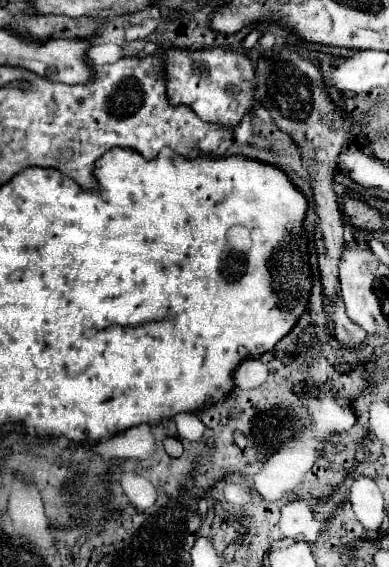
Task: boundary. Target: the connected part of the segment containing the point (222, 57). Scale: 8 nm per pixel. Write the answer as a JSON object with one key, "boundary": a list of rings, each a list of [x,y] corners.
{"boundary":[[[254,29],[240,45],[238,51],[228,49],[168,49],[160,51],[164,63],[164,85],[170,105],[190,107],[202,121],[218,123],[226,129],[234,129],[246,113],[252,113],[256,99],[252,93],[254,65],[248,57],[248,51],[258,43],[260,31]]]}

